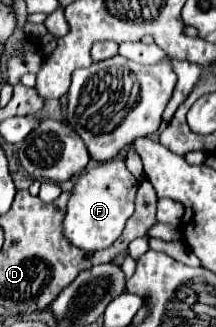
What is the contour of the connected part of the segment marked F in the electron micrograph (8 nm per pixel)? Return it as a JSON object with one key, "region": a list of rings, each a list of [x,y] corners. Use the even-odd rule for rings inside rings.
{"region":[[[115,157],[111,161],[99,163],[97,167],[85,171],[71,193],[67,203],[67,215],[63,221],[67,239],[85,251],[105,249],[111,245],[123,231],[127,219],[133,215],[133,201],[139,189],[139,181],[127,171],[125,161]]]}

